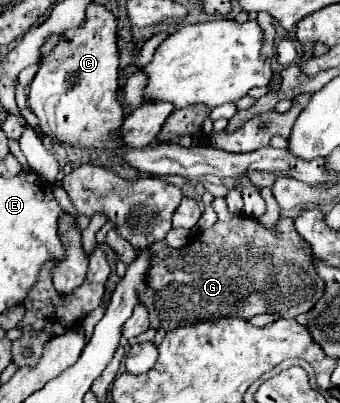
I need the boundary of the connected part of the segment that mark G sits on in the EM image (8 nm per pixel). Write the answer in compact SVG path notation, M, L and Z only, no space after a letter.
M214 198L212 208L218 214L218 222L212 228L198 232L198 236L194 236L186 246L170 248L166 240L152 246L154 258L148 272L148 292L140 298L150 312L152 328L172 330L194 320L218 316L236 316L250 320L252 316L264 312L278 312L282 318L296 318L298 314L308 312L324 296L324 280L318 278L310 246L302 240L302 236L298 236L290 218L280 218L276 232L272 232L252 218L232 214L224 198Z

